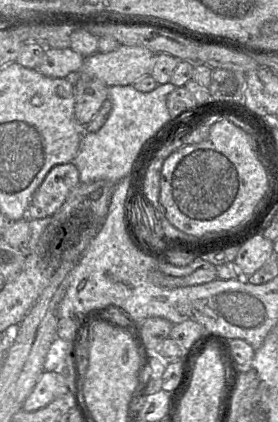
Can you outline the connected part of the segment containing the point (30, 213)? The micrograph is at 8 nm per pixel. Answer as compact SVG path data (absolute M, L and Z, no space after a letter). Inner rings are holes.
M75 164L55 165L35 191L27 209L27 217L51 217L62 206L70 191L79 184L79 171Z

